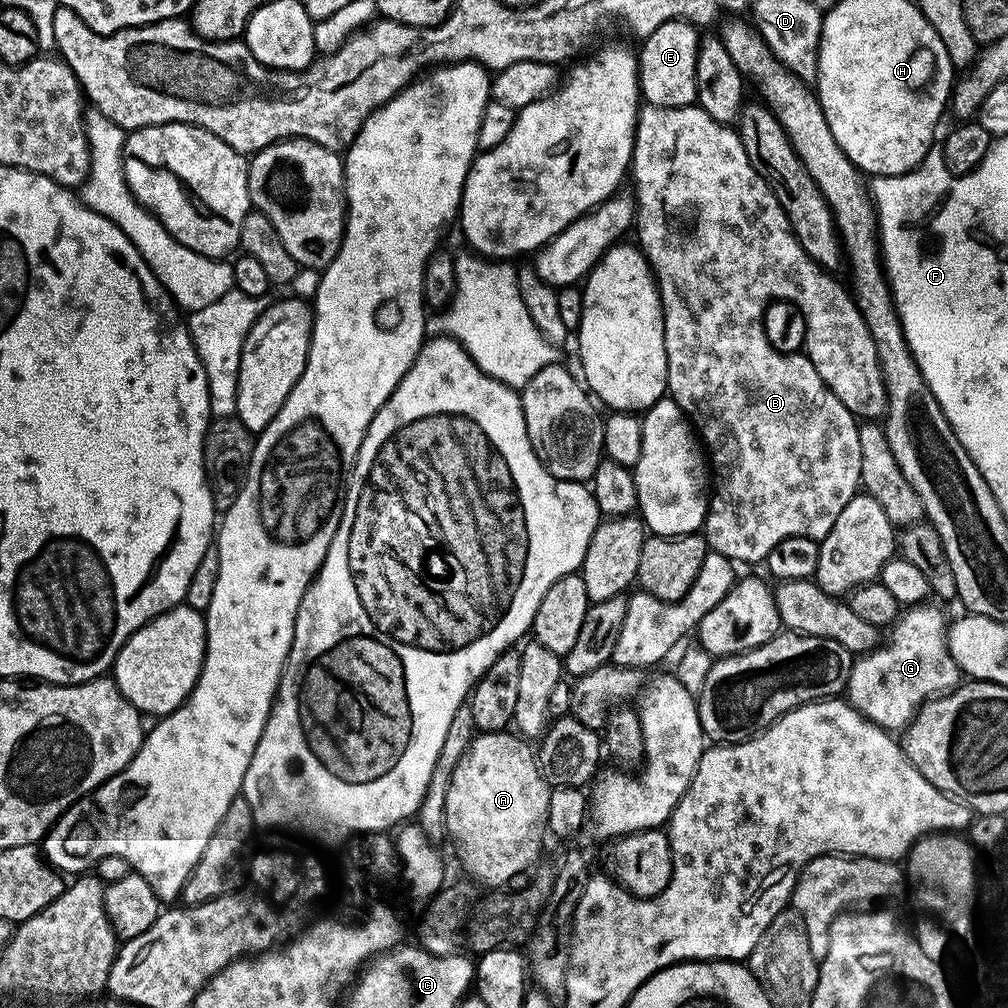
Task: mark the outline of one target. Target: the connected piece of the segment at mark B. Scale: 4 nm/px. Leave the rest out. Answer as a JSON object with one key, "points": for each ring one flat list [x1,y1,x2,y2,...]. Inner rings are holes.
{"points":[[645,103,636,119,630,180,636,183,634,233,636,232,637,238,635,239,644,255,648,257,648,266,656,278,656,286,660,290,660,304,664,308,668,392,671,399,675,400,676,405,684,411,684,415,698,429,706,445,706,456,710,461,711,471,714,473,714,487,710,492,708,513,702,529,705,542,711,551,722,554,727,560,733,562,741,560,744,564,756,564,759,560,760,563,767,561,770,550,774,550,774,546,778,546,782,538,809,536,811,540,817,542,823,540,826,534,830,534,834,522,838,522,838,514,842,514,842,506,846,506,846,502,853,500,862,488,860,483,862,449,858,443,860,424,852,417,852,412,856,416,861,416,859,418,861,421,876,422,888,410,884,375,882,366,878,362,878,346,874,338,870,338,870,326,866,326,866,318,860,316,856,301,852,299,849,289,845,285,843,288,832,277,835,275,831,271,814,263,810,254,802,250,782,206,778,206,778,198,774,198,770,186,761,178,758,170,750,166,750,158,746,158,746,150,740,145,739,131,722,122,714,122,710,114,706,114,706,110,698,106,667,108],[774,300,788,300,794,306,798,306,798,310,802,310,808,322,806,353,808,352,817,374,820,375,814,377,813,380,796,380,797,357,774,350,774,346,770,346,766,338,764,311]]}

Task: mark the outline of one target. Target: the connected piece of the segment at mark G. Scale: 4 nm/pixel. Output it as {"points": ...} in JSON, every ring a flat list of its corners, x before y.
{"points":[[936,602,913,604,907,610,901,611,896,623,891,625,887,633,888,641,885,639,872,651,863,653,852,665,846,689,848,703,854,705,867,720,893,734,907,728,925,702,935,700,945,692,951,692,962,680,961,670,948,649,949,617,944,617,939,603,932,603]]}

